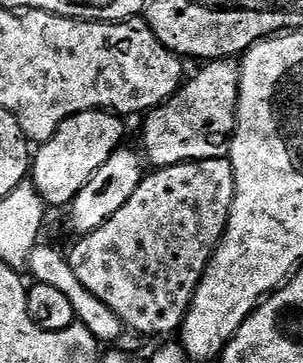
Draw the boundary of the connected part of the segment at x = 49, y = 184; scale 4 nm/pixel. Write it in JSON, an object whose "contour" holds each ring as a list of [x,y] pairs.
{"contour":[[[91,109],[85,113],[79,113],[66,119],[66,123],[62,123],[62,127],[58,127],[58,131],[51,139],[43,142],[37,148],[40,149],[37,153],[35,150],[34,160],[30,165],[30,179],[49,206],[71,206],[78,191],[82,191],[82,187],[86,187],[86,183],[90,183],[90,175],[94,175],[94,171],[98,171],[98,167],[102,167],[102,163],[106,163],[106,159],[110,159],[110,155],[114,155],[114,151],[121,148],[123,141],[120,140],[124,137],[124,125],[120,121],[123,120],[111,111]]]}

